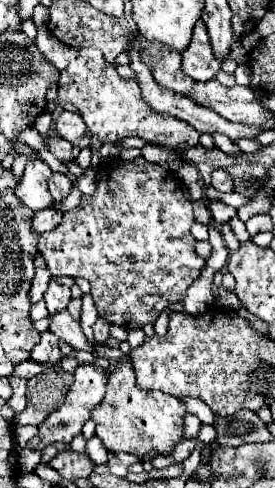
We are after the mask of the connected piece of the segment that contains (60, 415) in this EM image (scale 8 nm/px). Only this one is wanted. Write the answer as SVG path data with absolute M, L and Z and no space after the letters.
M80 364L76 368L76 374L74 374L74 382L66 394L66 402L56 408L56 412L52 412L40 426L38 426L38 438L30 438L26 448L22 450L20 454L20 466L22 470L34 470L38 466L38 460L42 456L42 450L50 444L70 444L74 436L80 434L84 422L90 418L90 412L94 406L98 406L104 398L104 388L106 388L106 372L96 368L94 364Z

